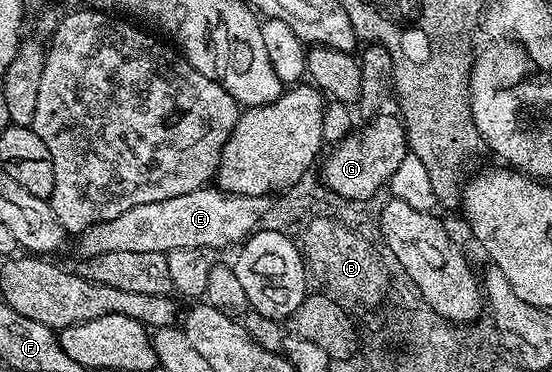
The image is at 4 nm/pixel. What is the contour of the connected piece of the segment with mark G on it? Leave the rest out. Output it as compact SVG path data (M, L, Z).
M382 111L372 118L365 126L354 128L345 138L336 142L329 154L324 154L320 162L319 180L329 189L341 190L352 197L365 197L373 189L384 190L389 184L391 175L399 163L403 163L409 147L409 141L405 137L405 123L396 112Z

